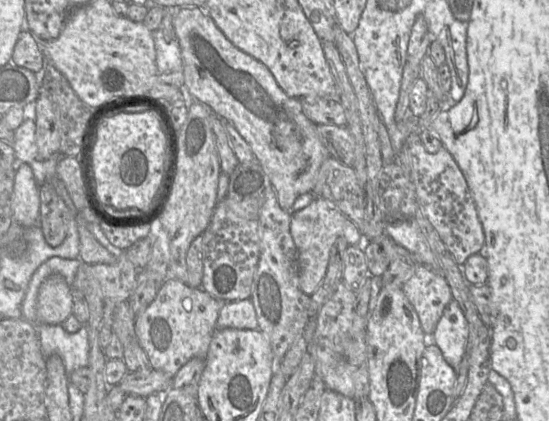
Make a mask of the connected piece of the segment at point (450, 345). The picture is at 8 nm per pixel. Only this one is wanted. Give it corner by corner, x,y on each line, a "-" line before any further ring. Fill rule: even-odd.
452,299
446,307
433,333
435,345
447,363
457,372
467,353
468,323
457,301

